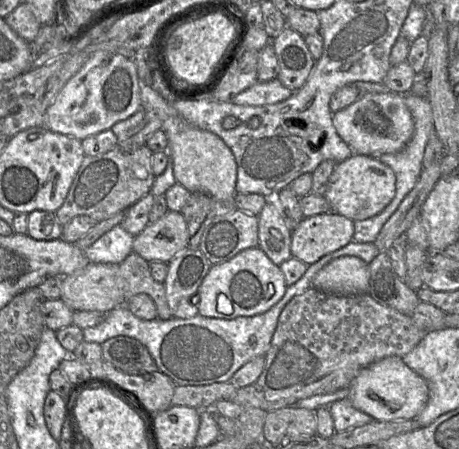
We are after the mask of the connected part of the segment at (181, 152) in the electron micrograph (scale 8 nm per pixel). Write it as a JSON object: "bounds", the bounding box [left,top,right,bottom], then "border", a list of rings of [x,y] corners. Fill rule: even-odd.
{"bounds":[139,80,237,200],"border":[[[141,80],[139,87],[144,111],[154,111],[163,121],[161,130],[168,138],[168,158],[172,158],[176,182],[190,193],[206,194],[216,200],[233,200],[237,164],[229,147],[217,135],[187,122],[159,93]]]}

